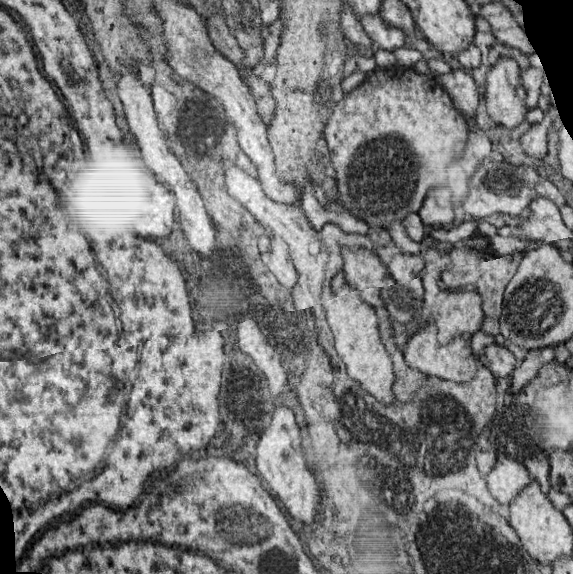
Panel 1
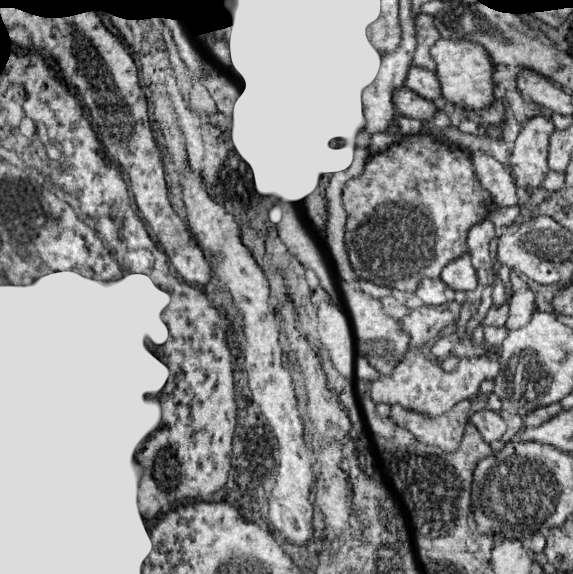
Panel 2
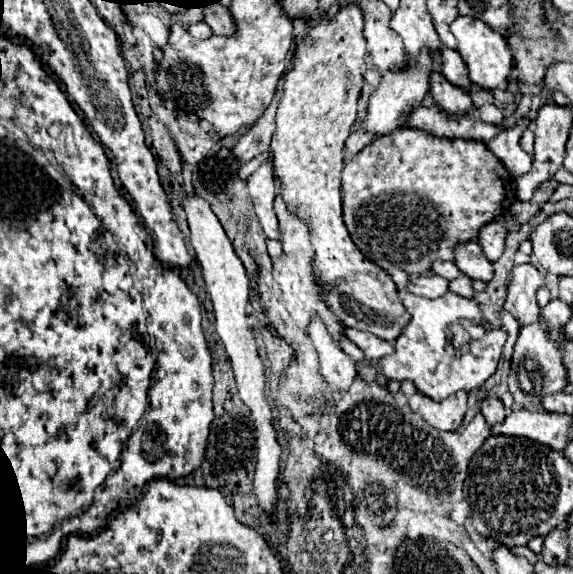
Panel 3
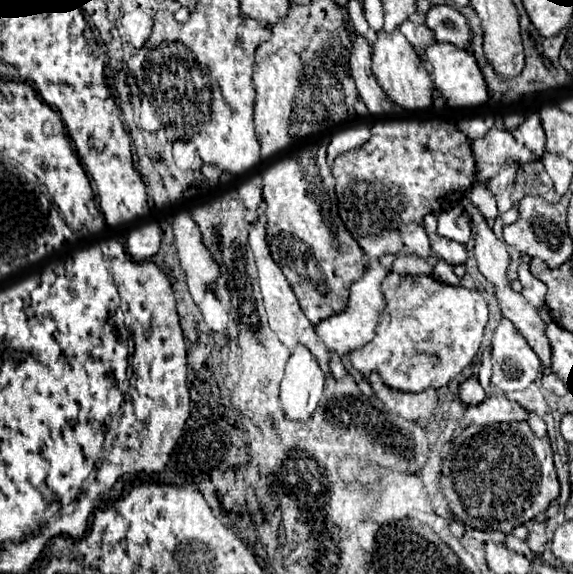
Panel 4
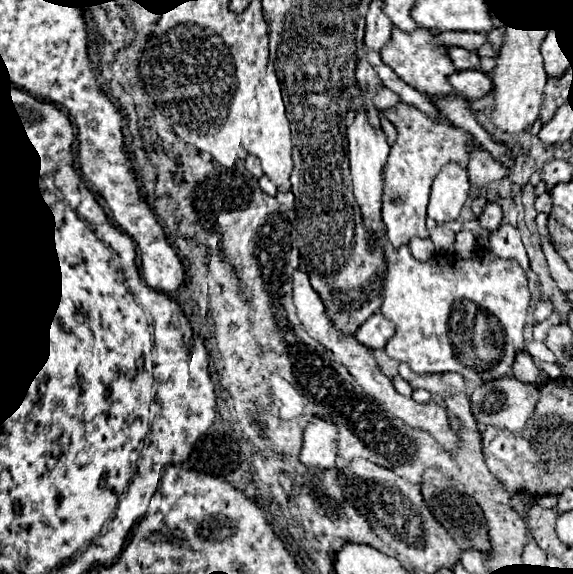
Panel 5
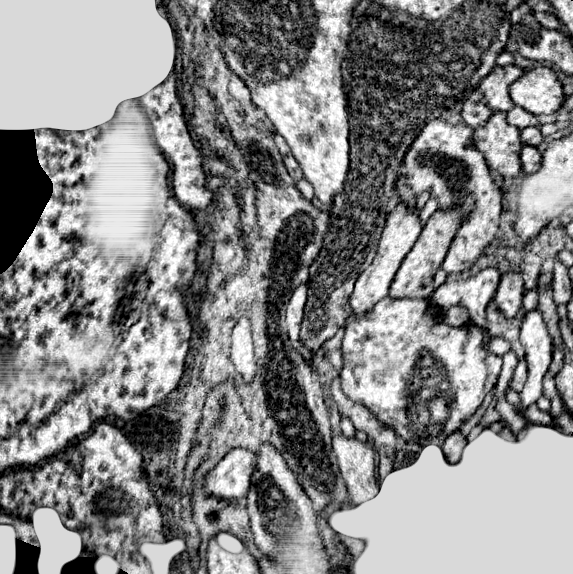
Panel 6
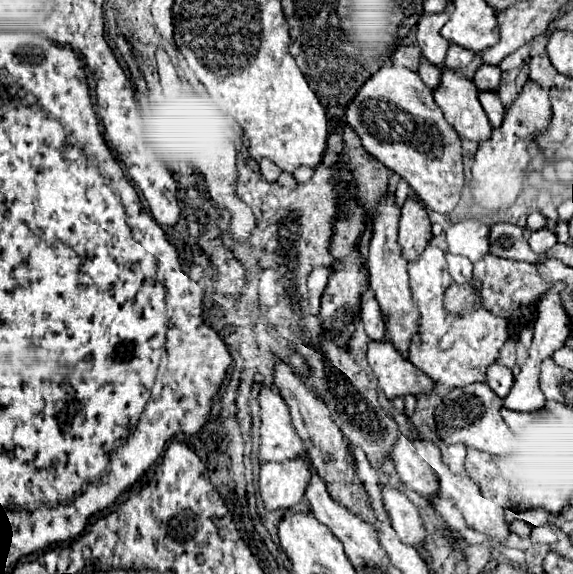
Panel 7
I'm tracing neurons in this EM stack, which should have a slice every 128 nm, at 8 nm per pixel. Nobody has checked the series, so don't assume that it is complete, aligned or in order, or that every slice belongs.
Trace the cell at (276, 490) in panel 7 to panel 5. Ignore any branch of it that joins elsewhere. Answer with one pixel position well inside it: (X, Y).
(320, 454)

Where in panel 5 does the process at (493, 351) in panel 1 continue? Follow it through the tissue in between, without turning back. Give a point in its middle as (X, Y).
(525, 369)

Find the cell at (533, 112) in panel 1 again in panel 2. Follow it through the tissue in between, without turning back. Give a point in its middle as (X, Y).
(555, 180)

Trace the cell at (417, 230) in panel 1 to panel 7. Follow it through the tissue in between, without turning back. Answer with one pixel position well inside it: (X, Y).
(400, 126)

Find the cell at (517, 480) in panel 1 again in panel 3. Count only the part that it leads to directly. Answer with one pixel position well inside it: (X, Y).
(514, 570)

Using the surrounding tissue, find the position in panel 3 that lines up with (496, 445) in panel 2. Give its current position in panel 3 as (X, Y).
(499, 433)

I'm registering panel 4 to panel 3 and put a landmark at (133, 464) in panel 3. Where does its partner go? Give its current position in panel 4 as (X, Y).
(114, 456)

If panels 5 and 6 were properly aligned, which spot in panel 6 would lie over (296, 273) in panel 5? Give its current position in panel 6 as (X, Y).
(301, 272)

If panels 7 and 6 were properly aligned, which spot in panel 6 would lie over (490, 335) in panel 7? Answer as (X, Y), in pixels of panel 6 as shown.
(456, 402)

